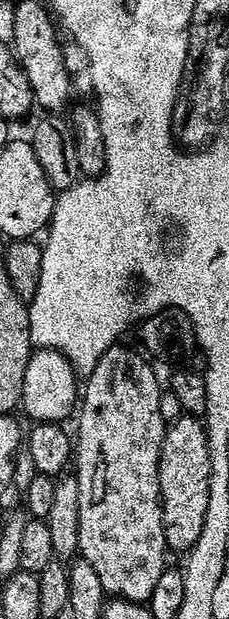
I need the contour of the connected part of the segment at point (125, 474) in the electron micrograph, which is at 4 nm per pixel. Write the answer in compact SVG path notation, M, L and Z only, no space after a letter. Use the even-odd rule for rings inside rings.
M122 343L111 345L96 363L96 367L85 378L86 390L80 393L80 408L77 410L78 425L82 428L82 441L75 440L72 445L72 469L80 478L80 515L79 515L79 545L77 552L81 560L92 563L92 571L100 578L104 591L111 598L123 601L149 602L152 587L156 587L156 579L160 579L162 570L167 568L168 550L164 539L164 523L162 522L162 500L158 494L158 464L160 463L160 447L166 434L167 421L160 419L160 395L164 392L163 386L158 386L158 377L154 369L134 349L125 349Z

